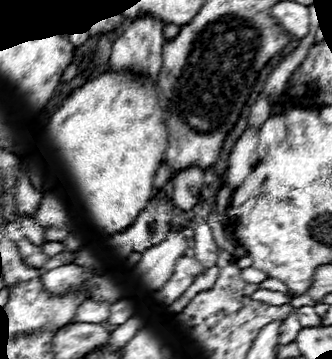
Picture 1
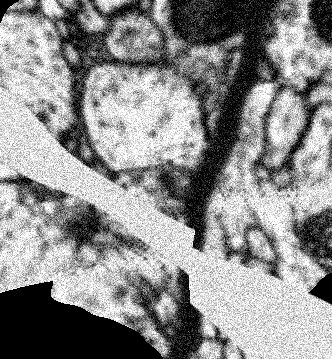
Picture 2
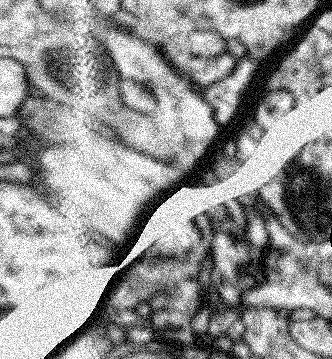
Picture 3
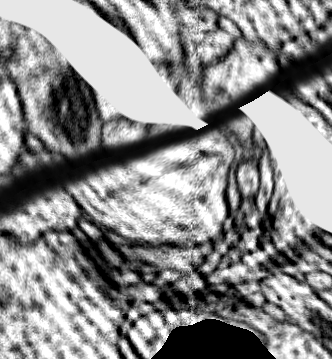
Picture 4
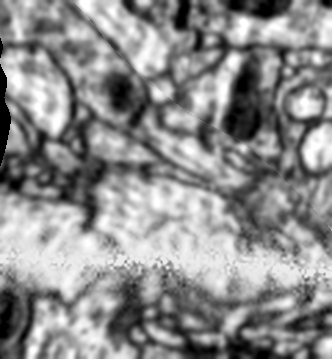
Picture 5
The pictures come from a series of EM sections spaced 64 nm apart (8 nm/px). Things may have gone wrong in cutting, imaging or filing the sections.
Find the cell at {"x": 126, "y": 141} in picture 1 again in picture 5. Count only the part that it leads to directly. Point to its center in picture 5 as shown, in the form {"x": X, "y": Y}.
{"x": 177, "y": 229}

